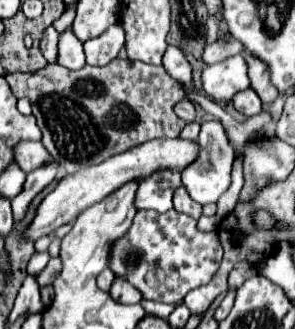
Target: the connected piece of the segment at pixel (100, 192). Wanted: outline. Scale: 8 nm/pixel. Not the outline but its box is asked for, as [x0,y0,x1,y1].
[25,138,199,240]

